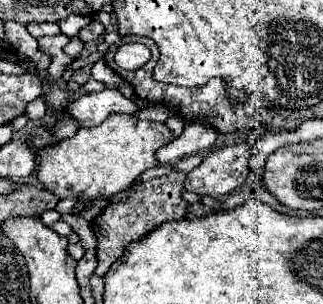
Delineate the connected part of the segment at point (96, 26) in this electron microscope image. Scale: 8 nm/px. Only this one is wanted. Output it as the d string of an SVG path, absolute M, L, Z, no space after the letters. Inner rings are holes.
M93 20L89 26L85 26L85 30L81 30L79 38L85 38L85 42L91 42L91 40L99 40L103 34L105 34L105 26Z

